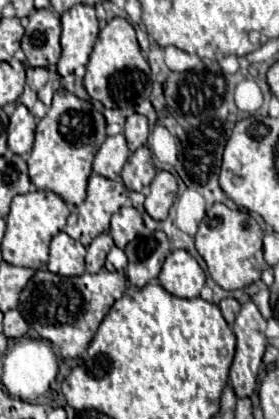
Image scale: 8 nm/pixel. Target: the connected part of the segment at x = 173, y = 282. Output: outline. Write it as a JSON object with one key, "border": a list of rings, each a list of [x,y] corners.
{"border":[[[173,250],[161,268],[159,282],[169,294],[197,298],[205,284],[205,272],[189,252]]]}

